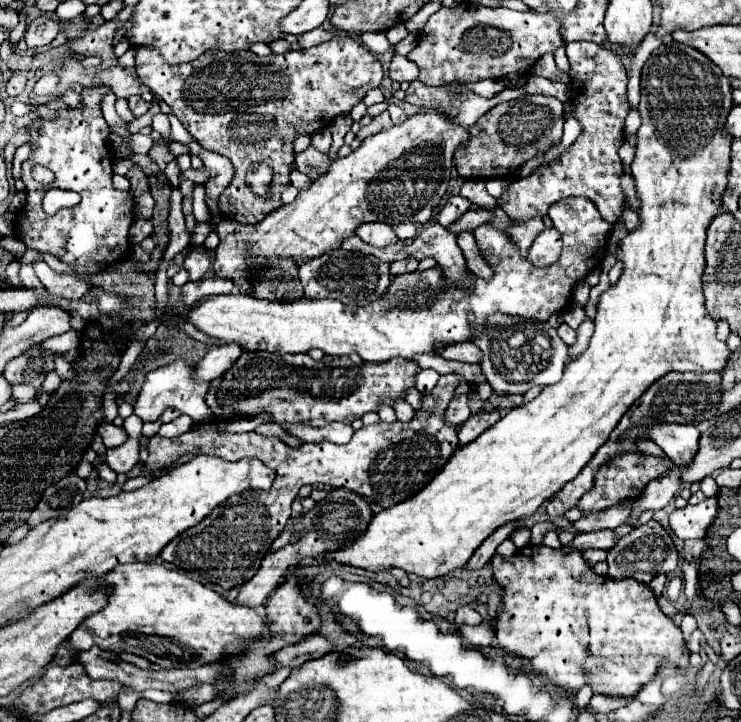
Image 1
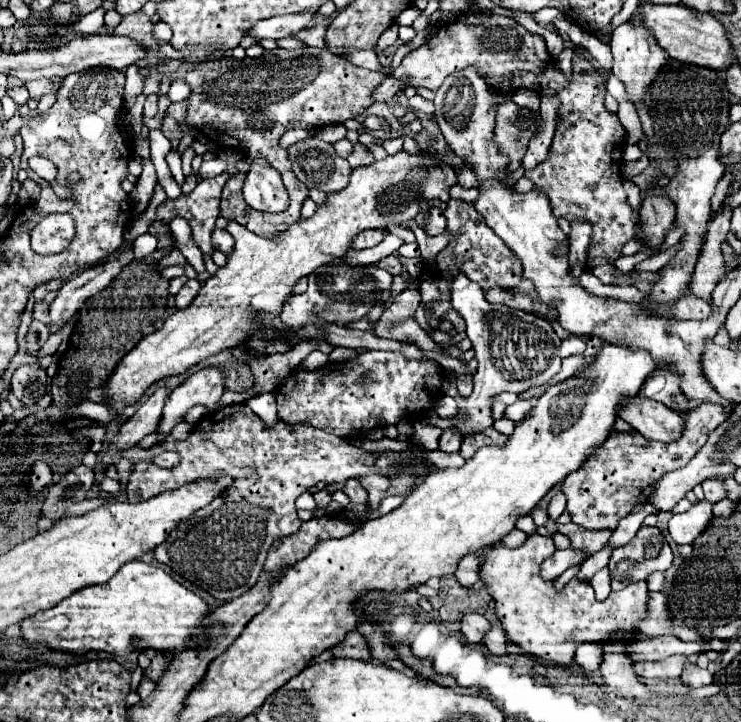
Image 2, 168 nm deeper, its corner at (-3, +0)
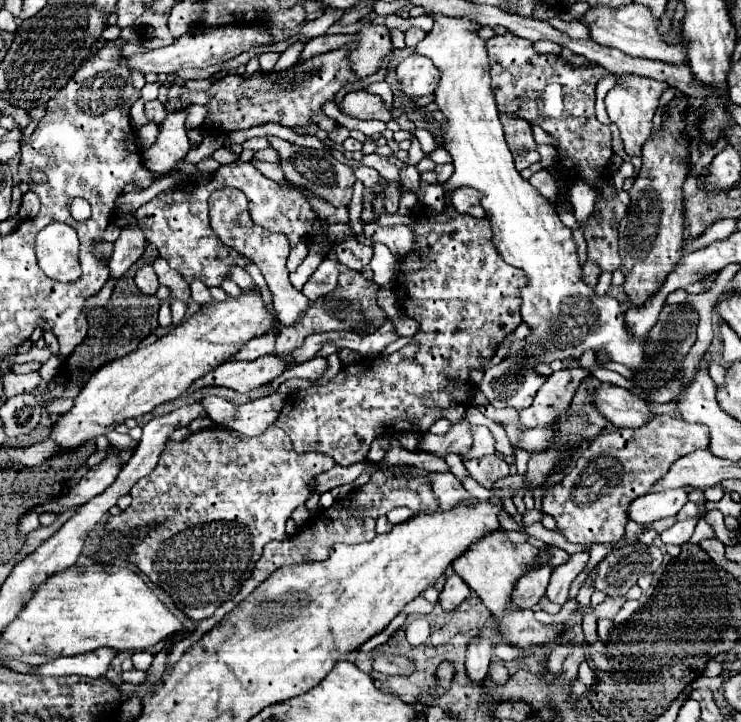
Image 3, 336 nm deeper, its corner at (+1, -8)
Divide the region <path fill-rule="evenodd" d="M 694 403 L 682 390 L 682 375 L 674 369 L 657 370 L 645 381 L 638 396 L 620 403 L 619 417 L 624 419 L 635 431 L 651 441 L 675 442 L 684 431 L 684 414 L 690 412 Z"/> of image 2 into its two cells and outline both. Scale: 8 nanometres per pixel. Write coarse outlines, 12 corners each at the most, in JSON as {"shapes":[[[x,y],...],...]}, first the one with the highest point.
{"shapes":[[[657,370],[641,387],[639,398],[679,414],[694,403],[682,390],[682,375]],[[639,396],[619,417],[651,441],[675,442],[684,414]]]}

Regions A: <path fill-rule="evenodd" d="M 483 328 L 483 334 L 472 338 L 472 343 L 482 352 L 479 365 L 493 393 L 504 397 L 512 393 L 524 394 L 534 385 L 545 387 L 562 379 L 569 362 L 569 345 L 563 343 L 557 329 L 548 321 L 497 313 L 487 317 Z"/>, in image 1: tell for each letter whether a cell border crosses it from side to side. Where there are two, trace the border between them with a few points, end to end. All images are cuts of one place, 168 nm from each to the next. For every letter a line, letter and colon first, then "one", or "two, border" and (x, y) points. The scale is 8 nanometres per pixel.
A: one

